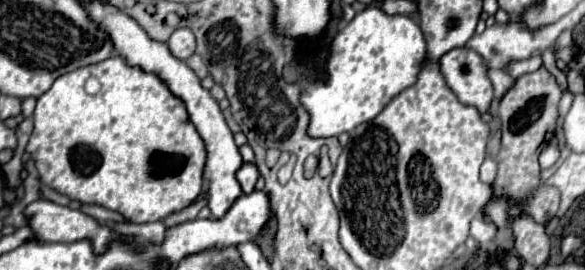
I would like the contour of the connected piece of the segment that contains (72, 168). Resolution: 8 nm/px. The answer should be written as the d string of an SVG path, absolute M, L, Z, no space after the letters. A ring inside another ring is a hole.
M119 55L61 75L53 87L37 99L33 121L35 129L25 151L35 159L41 183L73 201L113 209L131 223L149 223L185 209L201 193L207 151L185 105L171 95L155 73L129 67ZM89 77L97 77L101 83L95 95L85 93ZM159 157L163 157L163 161L157 167Z

